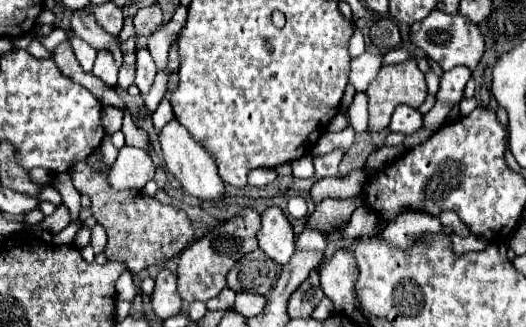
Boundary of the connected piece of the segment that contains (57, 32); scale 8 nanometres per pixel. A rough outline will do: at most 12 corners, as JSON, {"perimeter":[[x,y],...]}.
{"perimeter":[[54,29],[40,43],[54,51],[66,39],[64,29]]}

